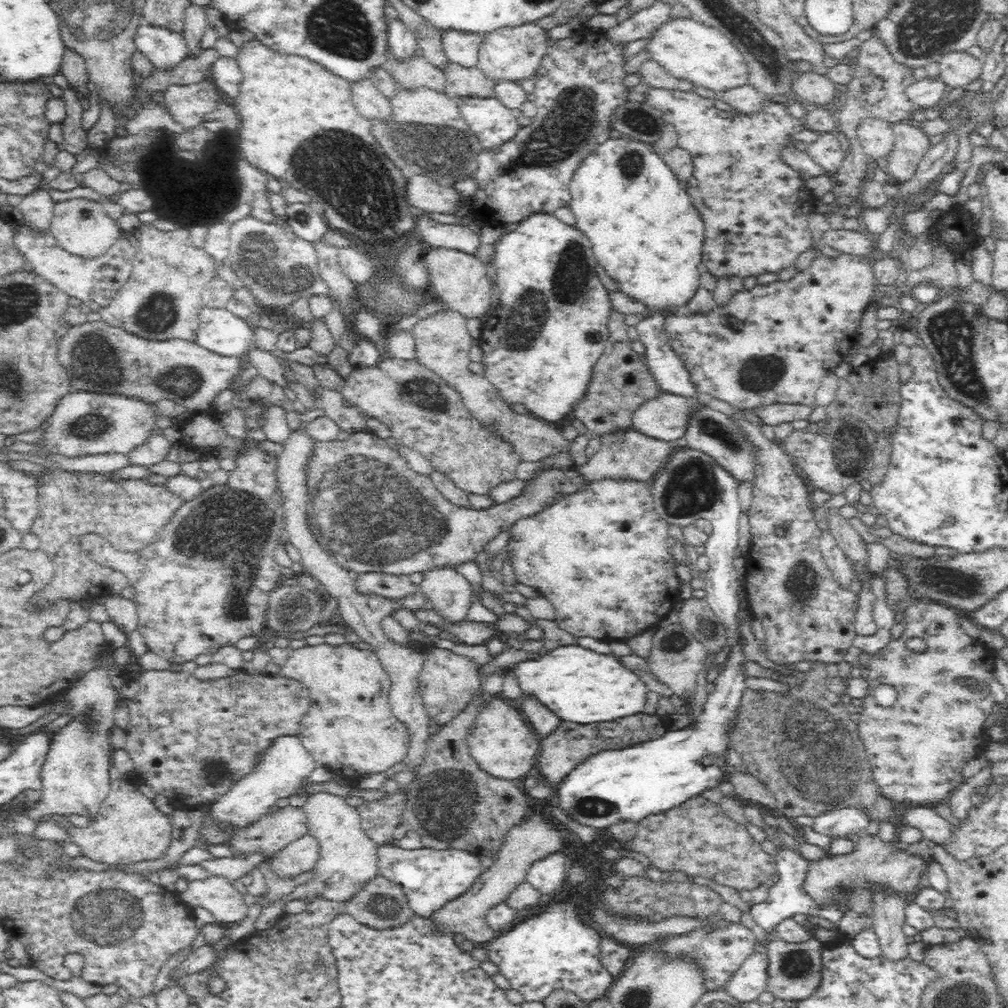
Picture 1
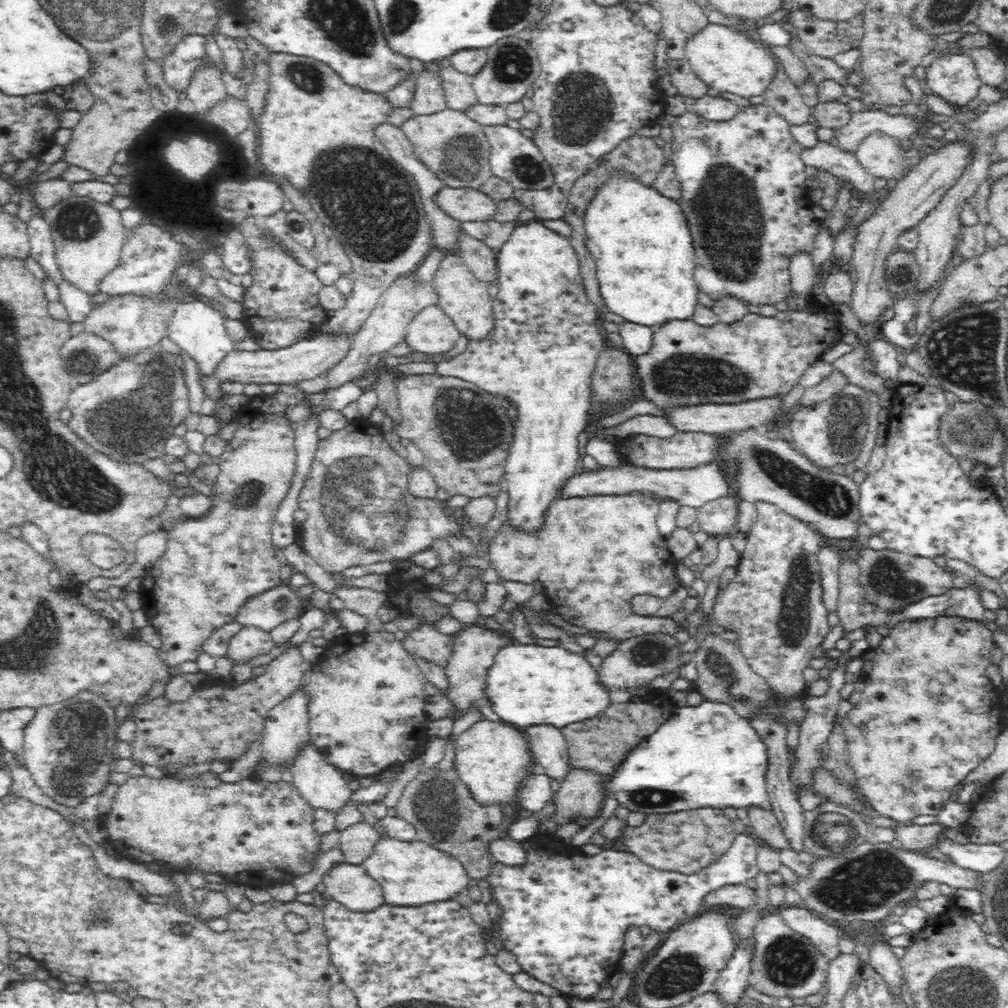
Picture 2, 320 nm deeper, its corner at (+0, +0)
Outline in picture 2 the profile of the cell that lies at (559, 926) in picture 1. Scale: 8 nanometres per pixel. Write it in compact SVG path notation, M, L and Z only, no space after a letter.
M743 833L737 834L728 852L716 860L716 862L710 864L708 868L702 870L700 873L693 875L684 875L679 872L672 871L662 871L648 866L643 862L640 862L633 854L630 854L628 851L616 851L612 849L604 849L600 853L588 856L582 852L574 852L574 850L567 850L567 844L560 841L555 836L541 836L535 835L531 838L533 841L522 841L521 844L528 844L528 846L533 847L524 847L526 853L528 853L528 860L531 860L526 864L526 866L506 866L505 864L495 863L492 867L492 870L489 872L489 875L486 877L486 880L489 882L489 886L492 889L492 894L494 900L498 901L500 908L502 910L502 916L496 921L498 924L498 932L496 933L496 939L499 939L503 942L503 948L506 948L514 958L516 962L520 964L523 973L532 979L536 978L538 982L542 984L548 984L550 988L554 988L558 992L558 996L562 998L576 998L576 1000L591 1000L596 994L600 992L602 987L612 982L617 978L618 971L620 970L620 960L623 956L623 936L626 932L626 929L630 925L646 925L650 929L656 932L662 932L662 937L664 934L668 933L670 930L678 927L682 923L685 923L699 913L702 912L701 900L704 895L711 893L717 888L726 886L726 885L744 885L746 880L749 878L755 878L759 873L758 868L758 851L757 848L762 844L762 840L755 836L752 833Z

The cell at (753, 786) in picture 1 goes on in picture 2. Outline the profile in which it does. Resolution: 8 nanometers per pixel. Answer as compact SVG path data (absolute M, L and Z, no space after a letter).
M750 805L745 808L750 818L753 834L762 840L763 844L779 850L790 847L788 837L780 826L778 817L772 811L764 810L758 805Z

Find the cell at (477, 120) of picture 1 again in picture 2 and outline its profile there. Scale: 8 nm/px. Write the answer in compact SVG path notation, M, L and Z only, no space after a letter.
M507 123L491 124L483 127L485 139L491 149L490 170L494 176L506 180L514 189L540 190L548 188L554 182L554 175L550 173L550 166L534 140L527 138Z

